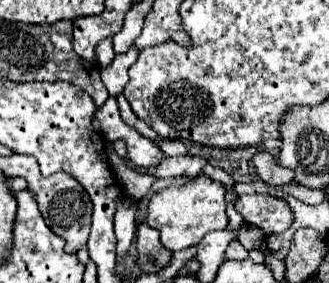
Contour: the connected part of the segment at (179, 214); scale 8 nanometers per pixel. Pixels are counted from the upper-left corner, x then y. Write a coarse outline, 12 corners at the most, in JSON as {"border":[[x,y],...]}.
{"border":[[205,174],[151,196],[145,224],[171,252],[229,224]]}

